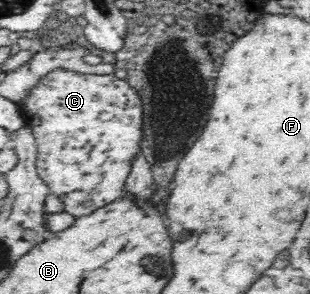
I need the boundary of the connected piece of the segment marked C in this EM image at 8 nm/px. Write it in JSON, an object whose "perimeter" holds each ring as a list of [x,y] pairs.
{"perimeter":[[[57,68],[57,70],[49,72],[47,76],[43,76],[43,78],[35,84],[35,88],[29,90],[27,98],[25,98],[21,104],[17,105],[25,124],[31,124],[31,127],[33,127],[33,137],[35,137],[38,148],[36,158],[37,172],[49,187],[50,194],[59,197],[63,201],[64,210],[70,215],[75,217],[87,216],[98,208],[104,207],[106,204],[112,203],[114,200],[124,196],[123,192],[126,192],[126,178],[132,169],[132,160],[137,153],[141,153],[140,144],[143,138],[143,111],[141,108],[142,102],[139,98],[140,96],[136,88],[133,88],[126,79],[119,79],[113,73],[107,75],[83,74],[81,72],[75,72],[74,70]]]}

